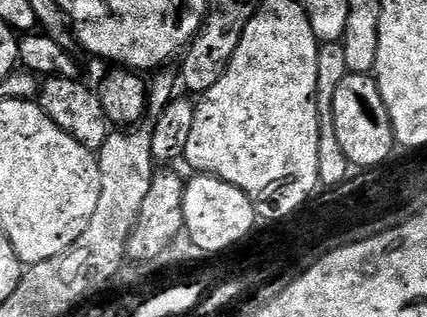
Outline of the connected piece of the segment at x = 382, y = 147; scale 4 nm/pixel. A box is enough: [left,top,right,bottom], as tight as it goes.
[333,74,396,169]

